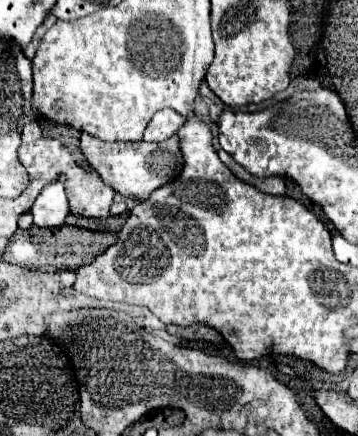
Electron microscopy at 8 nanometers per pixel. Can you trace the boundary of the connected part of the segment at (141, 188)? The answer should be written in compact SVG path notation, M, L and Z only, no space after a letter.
M82 134L80 148L86 160L98 170L104 184L112 186L118 194L134 198L138 202L146 200L156 188L168 184L182 172L182 152L178 146L178 136L164 142L102 142L96 136Z

